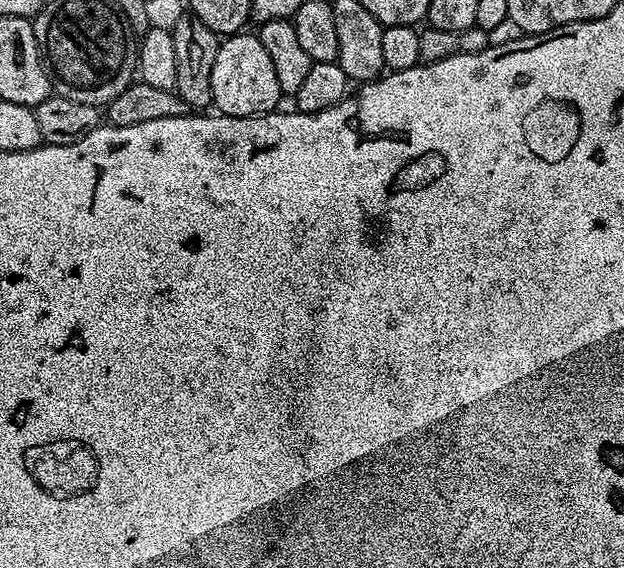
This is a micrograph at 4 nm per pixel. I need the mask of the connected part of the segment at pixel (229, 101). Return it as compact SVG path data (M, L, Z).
M237 34L225 36L220 41L218 58L214 58L214 70L210 74L212 102L215 111L222 116L263 116L266 112L277 111L282 93L278 86L278 74L274 74L274 62L270 62L270 54L266 54L266 46L262 46L259 35L244 36Z

